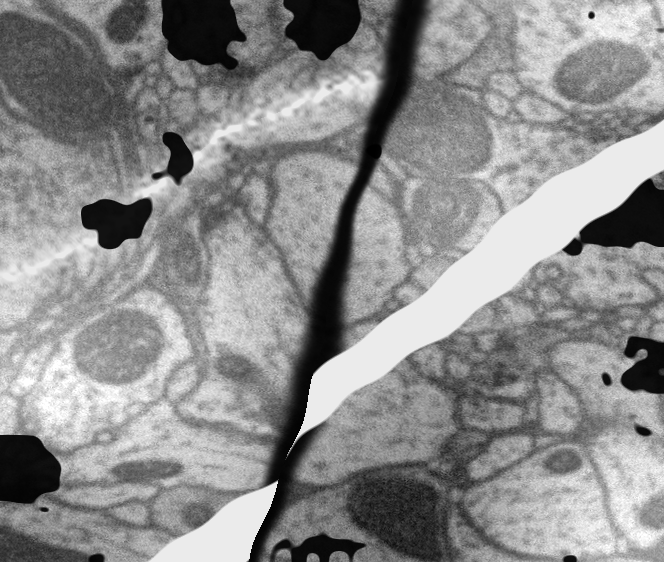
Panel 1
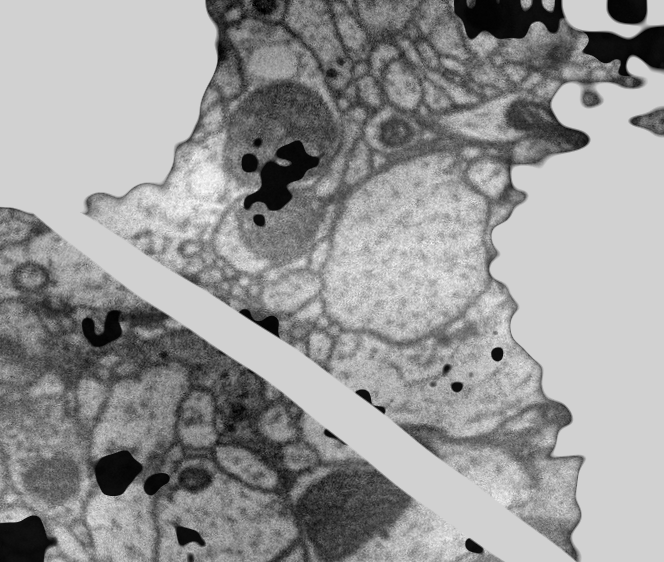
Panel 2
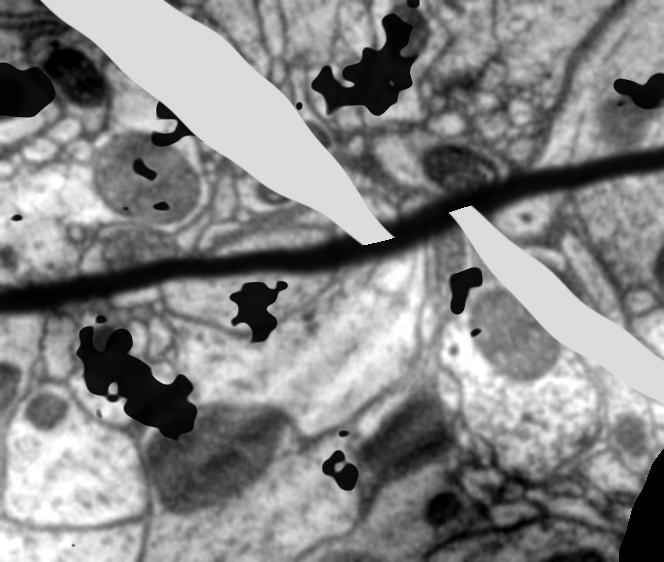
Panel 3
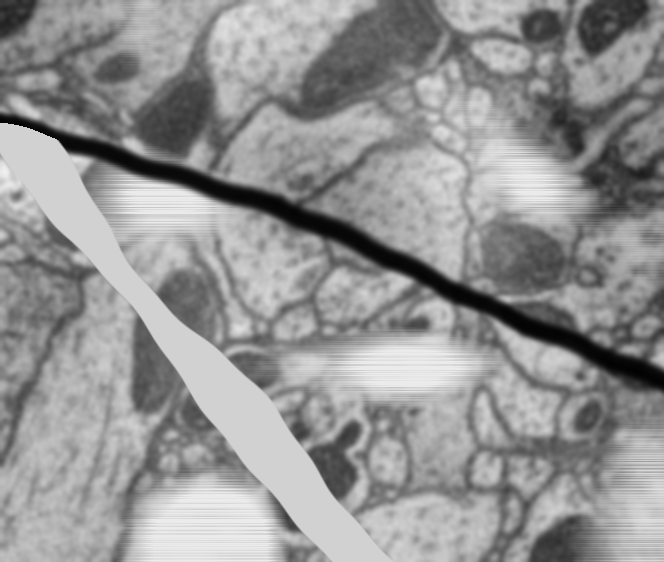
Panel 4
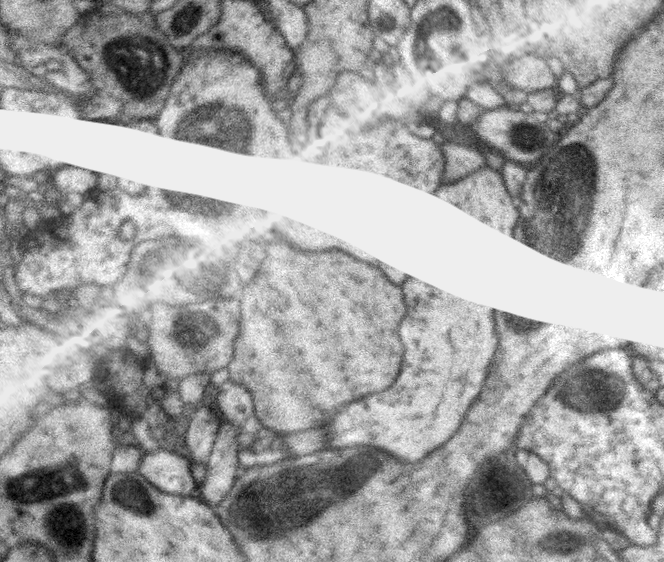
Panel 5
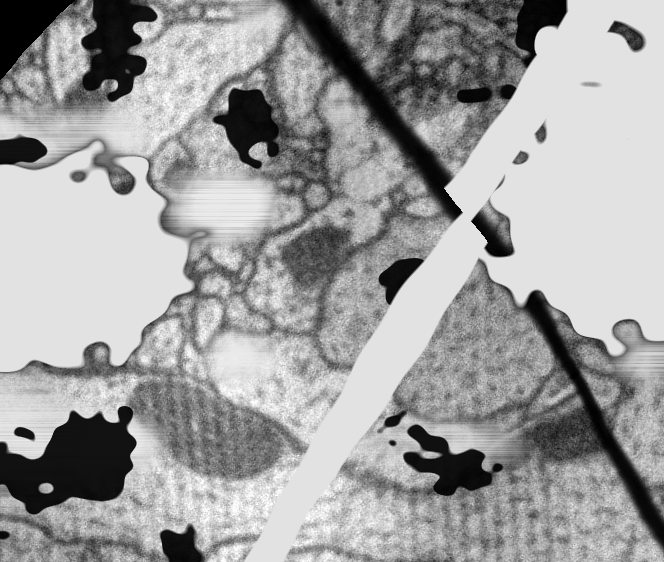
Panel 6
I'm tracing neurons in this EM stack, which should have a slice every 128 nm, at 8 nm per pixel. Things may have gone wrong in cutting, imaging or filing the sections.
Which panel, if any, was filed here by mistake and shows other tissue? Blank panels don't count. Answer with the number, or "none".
none

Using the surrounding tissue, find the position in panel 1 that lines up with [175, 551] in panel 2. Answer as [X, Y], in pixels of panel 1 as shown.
[589, 531]

